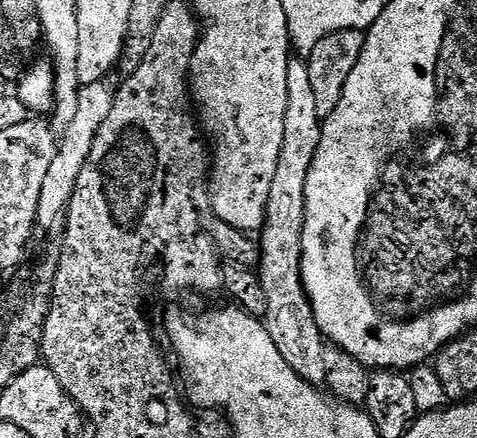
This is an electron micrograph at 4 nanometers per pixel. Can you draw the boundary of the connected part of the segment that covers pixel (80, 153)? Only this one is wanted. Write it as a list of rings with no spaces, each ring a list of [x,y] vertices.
[[[103,80],[96,84],[82,86],[78,92],[76,117],[72,124],[63,131],[54,154],[52,164],[48,168],[48,176],[44,176],[44,188],[40,188],[40,204],[38,205],[37,229],[61,231],[66,225],[66,214],[76,188],[76,180],[80,172],[84,172],[84,164],[88,160],[88,152],[92,152],[92,144],[96,140],[96,132],[100,132],[100,124],[108,120],[108,112],[112,112],[112,104],[116,97],[115,83]]]

